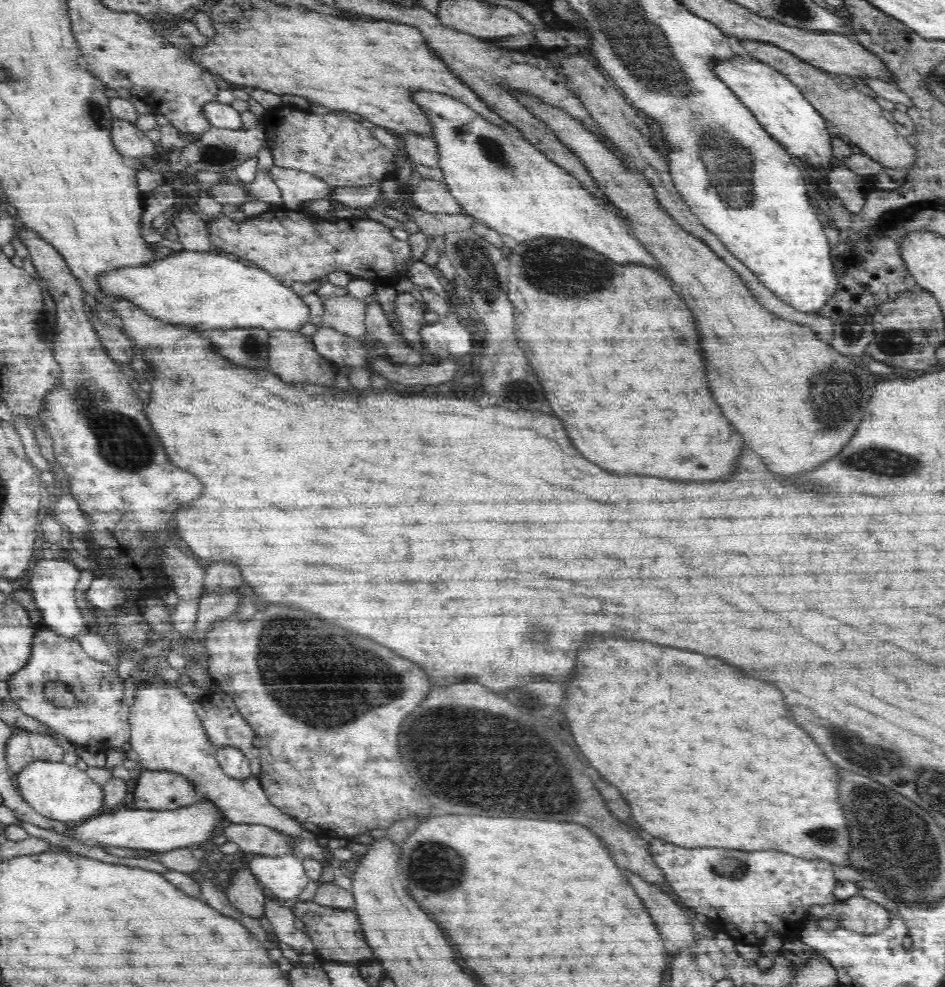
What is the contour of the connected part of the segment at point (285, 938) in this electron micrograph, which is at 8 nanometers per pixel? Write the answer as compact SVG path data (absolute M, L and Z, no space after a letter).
M271 899L264 902L264 915L271 922L278 941L295 950L299 956L315 954L315 944L302 929L292 909L291 904L283 906Z

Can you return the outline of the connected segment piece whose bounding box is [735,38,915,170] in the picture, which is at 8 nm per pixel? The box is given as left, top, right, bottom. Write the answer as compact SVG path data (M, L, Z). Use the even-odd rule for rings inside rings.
M736 38L735 42L750 58L771 66L799 86L803 95L822 113L826 120L830 120L834 124L842 137L863 150L864 154L887 167L910 169L915 156L915 148L900 136L893 123L882 115L884 110L875 99L864 94L858 88L851 87L846 82L834 78L834 75L819 66L806 62L793 52L780 48L773 42L764 42L753 38Z

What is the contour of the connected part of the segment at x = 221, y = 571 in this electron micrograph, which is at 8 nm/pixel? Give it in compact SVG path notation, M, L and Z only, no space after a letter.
M212 562L204 570L204 595L226 594L240 588L242 576L232 564Z

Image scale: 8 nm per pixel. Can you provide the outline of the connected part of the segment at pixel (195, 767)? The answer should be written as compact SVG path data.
M156 678L149 685L136 692L135 701L129 709L131 749L138 753L139 762L145 770L174 773L190 783L198 795L210 799L224 810L224 818L235 824L267 825L286 833L298 833L302 824L274 806L252 776L238 781L226 776L217 759L217 750L206 737L200 719L194 710L194 702L175 689Z

